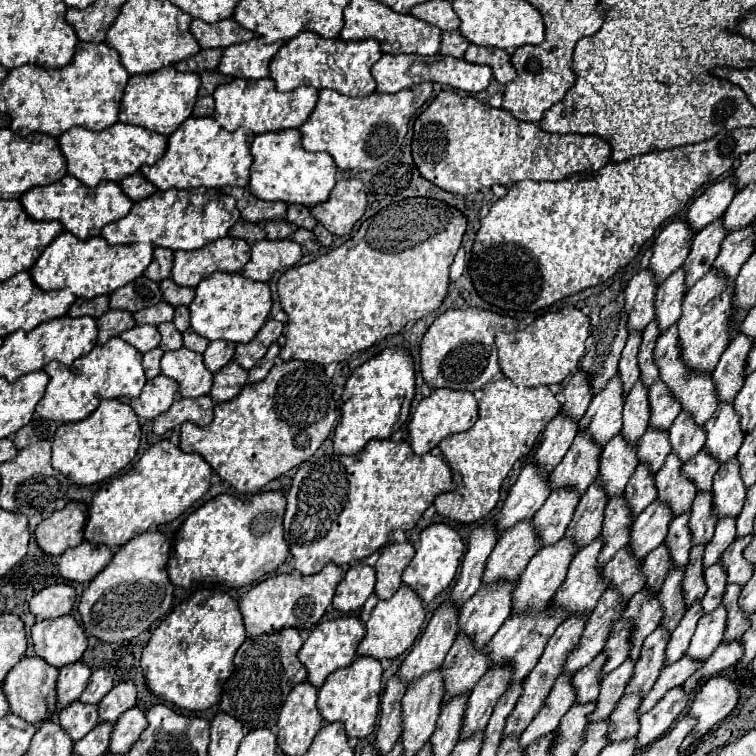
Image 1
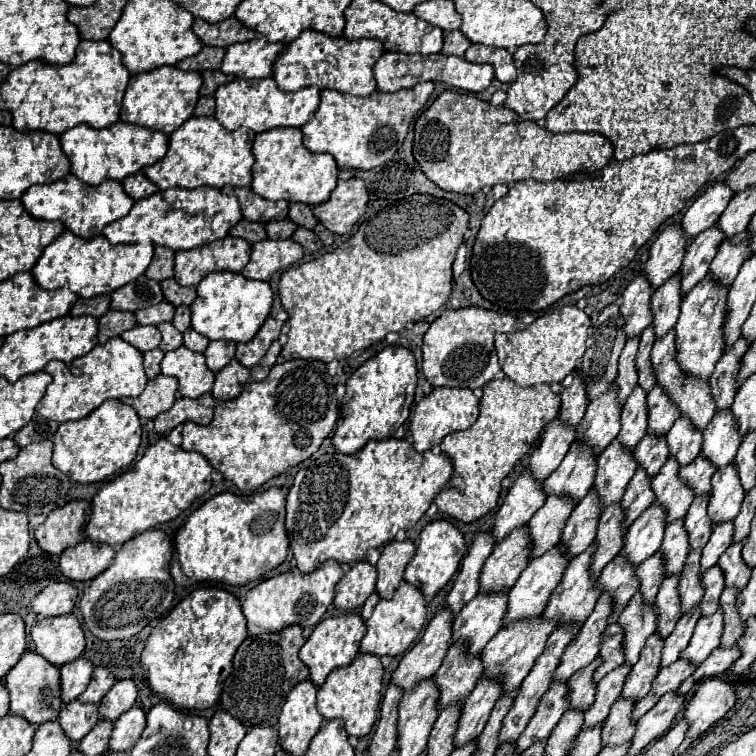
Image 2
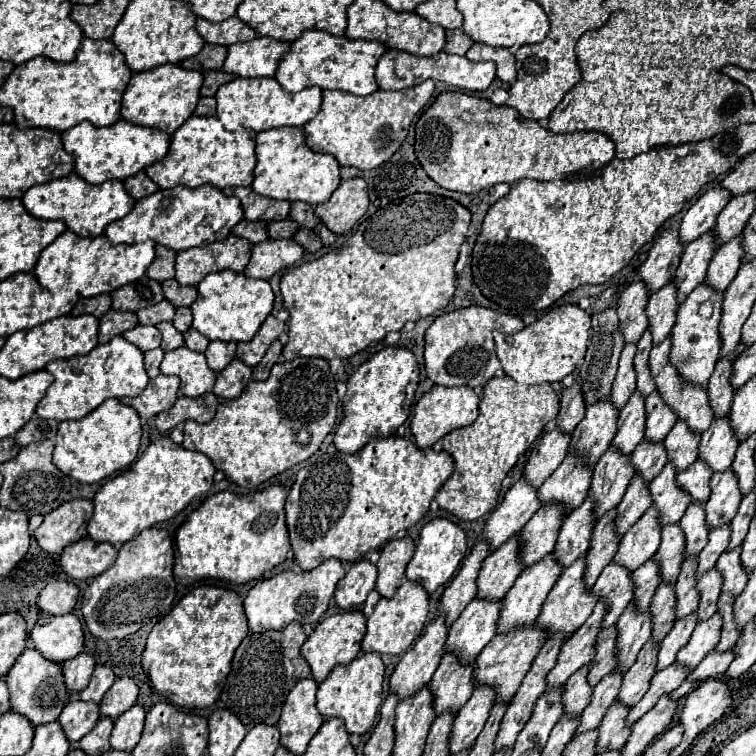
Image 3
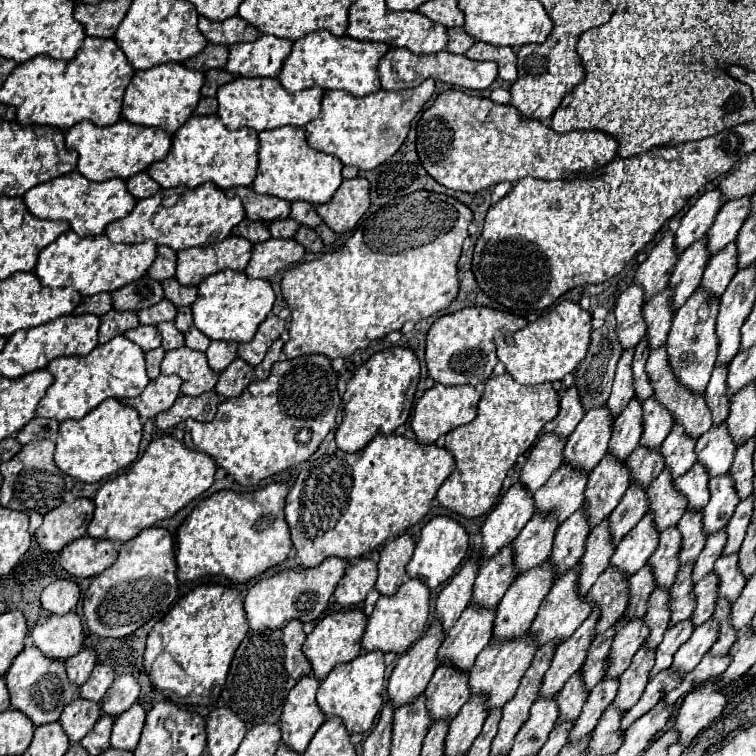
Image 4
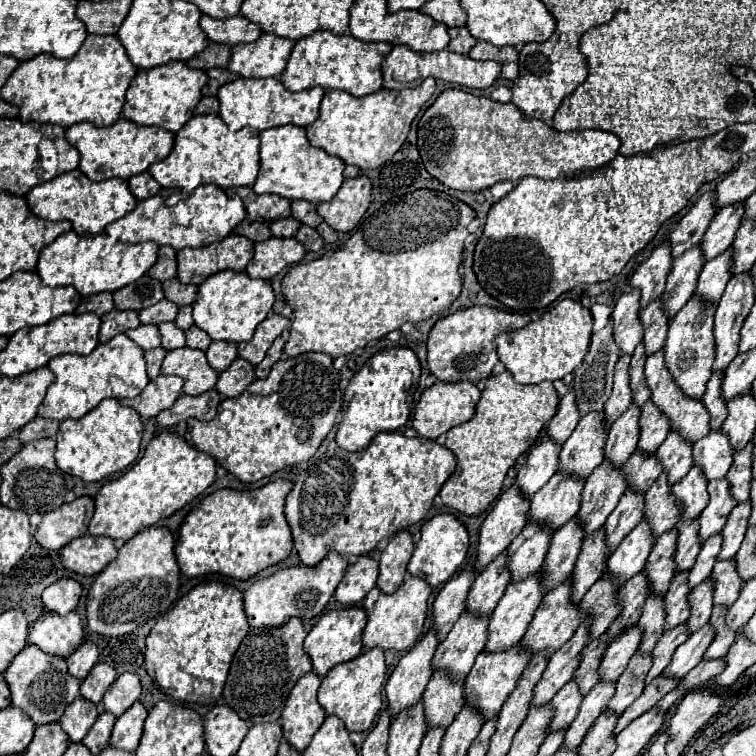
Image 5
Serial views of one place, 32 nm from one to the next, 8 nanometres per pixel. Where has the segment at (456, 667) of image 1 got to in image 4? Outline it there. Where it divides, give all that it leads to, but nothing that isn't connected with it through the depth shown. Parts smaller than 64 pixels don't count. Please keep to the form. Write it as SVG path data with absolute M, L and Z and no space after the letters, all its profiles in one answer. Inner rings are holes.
M440 664L426 688L432 720L452 720L468 702L468 672L460 676L448 664Z

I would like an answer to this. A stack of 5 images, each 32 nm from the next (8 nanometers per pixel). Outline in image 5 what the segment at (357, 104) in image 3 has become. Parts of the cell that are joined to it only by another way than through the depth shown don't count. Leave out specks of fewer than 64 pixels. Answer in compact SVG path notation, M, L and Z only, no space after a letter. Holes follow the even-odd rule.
M426 78L420 86L412 88L412 90L378 90L374 94L368 94L368 96L362 96L362 98L356 98L344 90L328 90L324 94L324 100L320 104L320 116L314 124L308 124L306 126L306 136L308 136L308 142L316 148L322 148L324 152L332 154L332 156L338 156L344 164L354 164L358 166L360 170L370 170L370 168L376 168L376 166L382 166L384 162L388 162L398 150L400 146L404 144L408 132L410 132L410 124L412 120L416 118L416 114L422 110L422 106L430 100L430 96L434 94L434 78Z

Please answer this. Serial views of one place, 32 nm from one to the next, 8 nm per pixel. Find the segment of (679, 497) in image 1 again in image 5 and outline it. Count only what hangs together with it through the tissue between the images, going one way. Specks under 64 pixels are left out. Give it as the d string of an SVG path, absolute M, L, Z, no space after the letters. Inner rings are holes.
M664 472L652 484L652 488L644 494L646 496L646 514L654 536L676 526L676 500L672 500L672 488L668 480L664 480Z

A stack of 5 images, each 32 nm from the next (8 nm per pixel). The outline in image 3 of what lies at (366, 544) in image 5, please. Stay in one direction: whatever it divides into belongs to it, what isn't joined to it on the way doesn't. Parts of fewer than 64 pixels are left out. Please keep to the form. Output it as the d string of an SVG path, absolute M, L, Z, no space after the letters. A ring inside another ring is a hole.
M328 436L320 450L300 464L286 500L286 526L298 566L314 570L328 558L342 562L364 558L368 550L392 540L398 530L414 526L452 472L454 460L448 452L418 450L406 438L374 438L358 454L342 454Z

